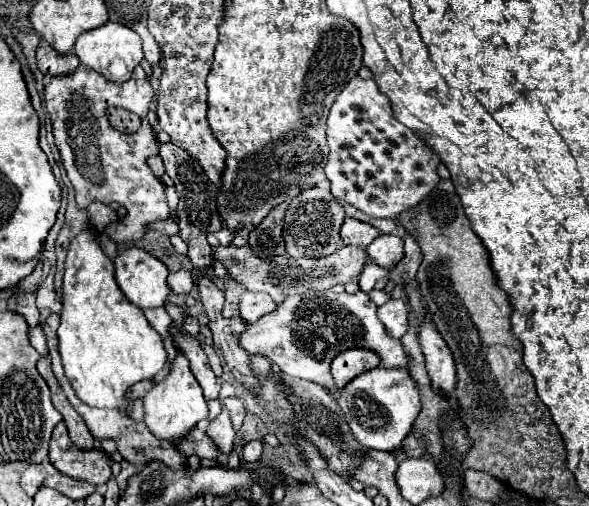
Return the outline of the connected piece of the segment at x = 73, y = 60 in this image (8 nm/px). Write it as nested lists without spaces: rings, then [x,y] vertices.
[[[44,41],[36,49],[36,59],[38,59],[38,69],[42,73],[48,73],[48,75],[68,75],[68,73],[72,73],[80,65],[76,55],[72,55],[72,53],[68,53],[68,55],[56,53]]]

